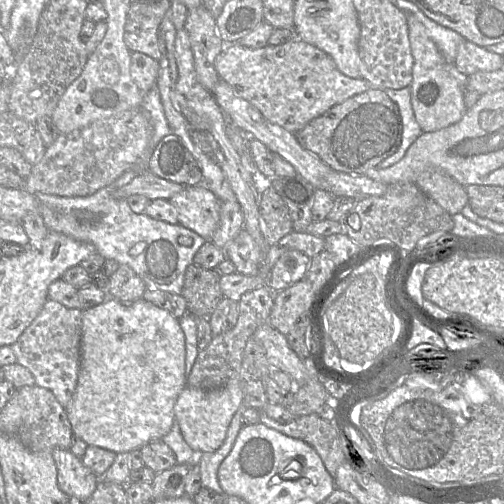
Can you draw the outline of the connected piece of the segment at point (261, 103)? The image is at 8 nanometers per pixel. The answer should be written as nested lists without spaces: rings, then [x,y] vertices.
[[[298,37],[280,45],[266,45],[257,49],[235,43],[216,57],[215,69],[219,78],[228,83],[239,97],[250,102],[267,120],[294,134],[334,105],[373,87],[366,79],[346,76],[329,54]]]

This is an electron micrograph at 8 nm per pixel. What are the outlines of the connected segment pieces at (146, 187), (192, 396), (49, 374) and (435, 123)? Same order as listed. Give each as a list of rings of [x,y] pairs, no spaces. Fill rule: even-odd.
[[[150,171],[139,173],[130,183],[117,189],[113,196],[124,200],[132,195],[141,195],[150,201],[155,199],[169,200],[185,186],[157,177]]]
[[[230,380],[224,386],[212,390],[185,386],[174,406],[175,419],[185,442],[197,454],[218,450],[226,438],[234,414],[242,407],[242,401],[243,391],[240,380]]]
[[[48,299],[37,317],[24,330],[17,341],[10,345],[16,356],[16,363],[26,367],[33,374],[36,385],[49,389],[64,408],[70,402],[78,381],[82,312],[83,310],[79,308],[67,308],[57,301]]]
[[[410,12],[406,13],[409,40],[414,57],[411,104],[423,132],[433,132],[458,122],[466,110],[465,89],[449,71],[449,64],[429,37],[425,26]]]

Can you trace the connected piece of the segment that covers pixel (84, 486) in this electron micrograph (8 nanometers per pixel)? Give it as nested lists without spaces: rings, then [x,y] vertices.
[[[56,448],[52,450],[52,456],[57,467],[59,488],[69,496],[84,502],[93,494],[100,478],[70,449]]]

